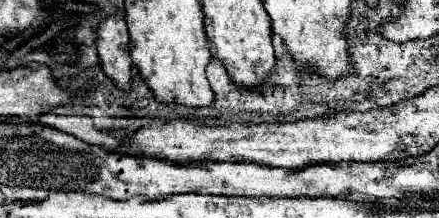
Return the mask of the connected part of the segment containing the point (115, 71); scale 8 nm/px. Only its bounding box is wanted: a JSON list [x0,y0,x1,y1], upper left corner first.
[97,20,131,90]

